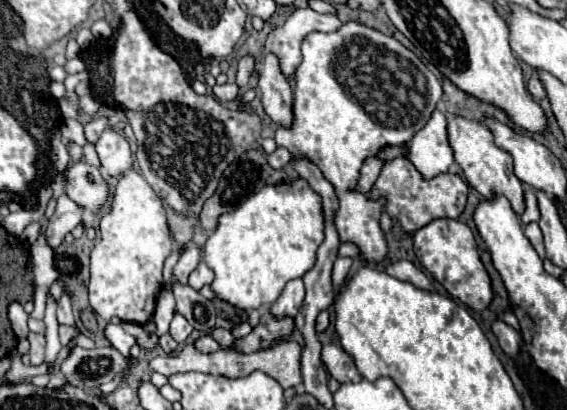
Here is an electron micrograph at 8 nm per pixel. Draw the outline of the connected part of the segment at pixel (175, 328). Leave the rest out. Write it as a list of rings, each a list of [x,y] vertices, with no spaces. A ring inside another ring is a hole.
[[[175,314],[173,320],[171,320],[171,324],[169,324],[169,334],[171,334],[171,338],[173,338],[175,342],[183,344],[183,342],[191,336],[191,332],[193,332],[191,324],[189,324],[181,314]]]

